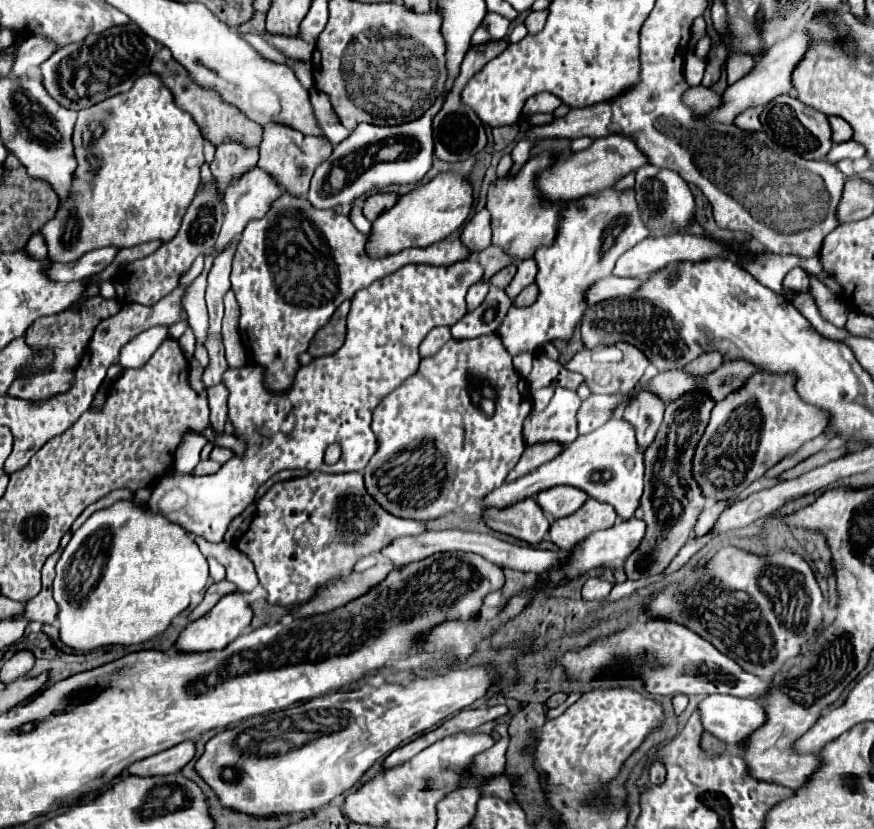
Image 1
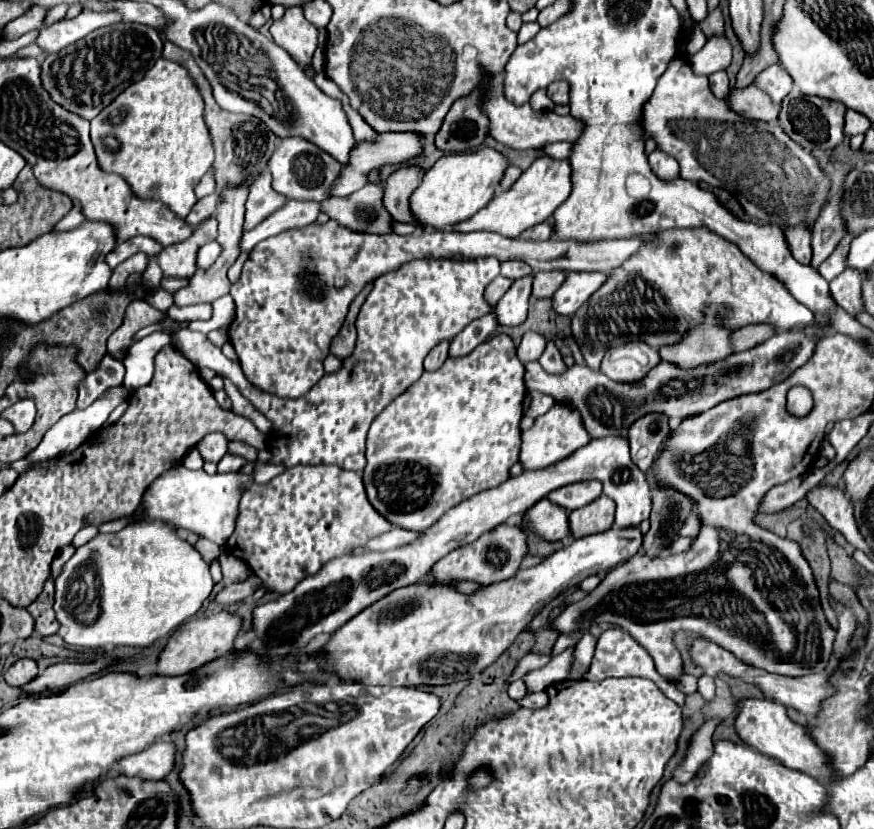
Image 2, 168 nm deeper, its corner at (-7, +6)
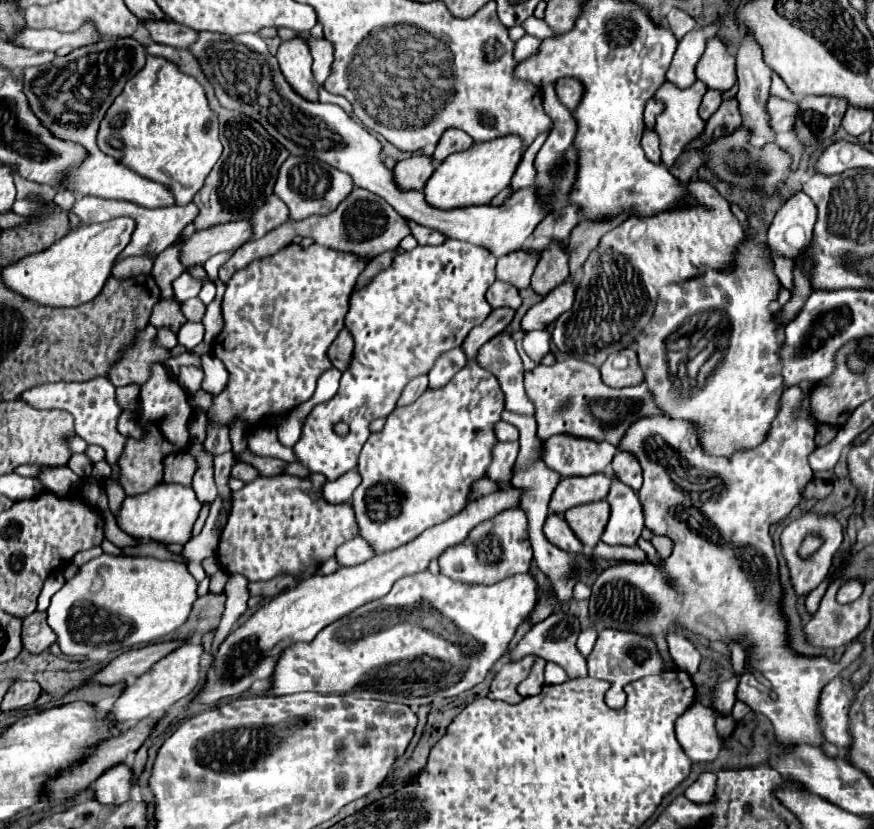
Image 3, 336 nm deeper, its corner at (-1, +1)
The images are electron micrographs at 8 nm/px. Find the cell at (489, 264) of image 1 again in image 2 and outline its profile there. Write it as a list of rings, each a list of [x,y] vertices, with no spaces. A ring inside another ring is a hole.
[[[545,221],[541,225],[533,225],[533,229],[529,229],[527,233],[523,233],[521,237],[533,239],[533,241],[543,241],[543,239],[549,239],[551,235],[553,235],[553,223]]]

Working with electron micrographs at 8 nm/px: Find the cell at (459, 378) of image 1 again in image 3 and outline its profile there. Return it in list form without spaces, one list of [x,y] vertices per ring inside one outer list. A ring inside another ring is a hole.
[[[469,360],[443,388],[427,388],[413,404],[395,408],[387,416],[383,430],[373,432],[359,454],[357,470],[363,480],[355,488],[351,504],[361,536],[369,540],[377,552],[387,552],[461,512],[471,498],[473,482],[481,480],[487,472],[487,464],[491,464],[491,448],[499,442],[495,424],[501,420],[503,410],[505,394],[499,380],[477,360]]]

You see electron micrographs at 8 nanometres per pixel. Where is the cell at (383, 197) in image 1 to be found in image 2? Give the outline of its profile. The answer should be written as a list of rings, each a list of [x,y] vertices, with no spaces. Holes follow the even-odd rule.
[[[407,165],[407,167],[393,171],[389,179],[385,181],[385,207],[393,215],[395,221],[403,221],[403,223],[421,227],[409,207],[409,197],[419,187],[421,177],[423,177],[421,167]]]

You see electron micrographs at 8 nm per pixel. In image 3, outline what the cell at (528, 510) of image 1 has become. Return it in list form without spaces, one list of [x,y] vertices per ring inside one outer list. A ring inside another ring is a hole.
[[[549,514],[545,524],[543,524],[543,532],[547,536],[547,540],[551,544],[555,544],[557,548],[569,552],[569,554],[577,554],[583,552],[583,544],[577,540],[577,536],[571,532],[571,528],[567,526],[565,518],[559,514]]]

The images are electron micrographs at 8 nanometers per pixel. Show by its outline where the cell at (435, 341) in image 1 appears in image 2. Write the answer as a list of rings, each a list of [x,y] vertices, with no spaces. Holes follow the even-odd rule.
[[[439,343],[425,359],[425,371],[437,371],[445,359],[447,359],[447,351],[449,351],[449,343]]]

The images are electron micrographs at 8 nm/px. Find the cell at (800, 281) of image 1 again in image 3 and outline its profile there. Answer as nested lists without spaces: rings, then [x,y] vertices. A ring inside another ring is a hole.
[[[803,192],[787,200],[775,214],[769,230],[767,244],[773,256],[795,260],[813,240],[813,224],[817,208]]]

